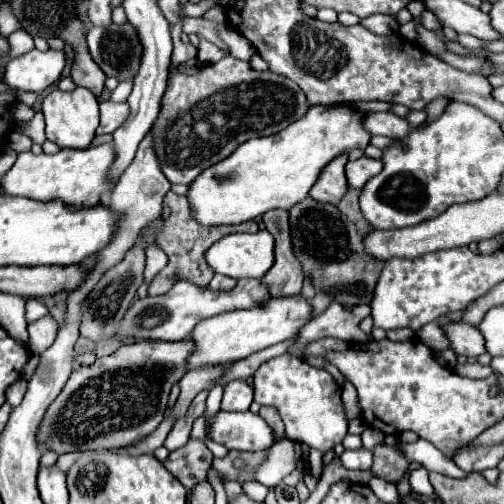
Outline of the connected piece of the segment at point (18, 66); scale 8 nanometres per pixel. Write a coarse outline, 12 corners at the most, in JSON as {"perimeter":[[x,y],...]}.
{"perimeter":[[30,51],[12,59],[4,83],[42,93],[62,73],[64,51]]}

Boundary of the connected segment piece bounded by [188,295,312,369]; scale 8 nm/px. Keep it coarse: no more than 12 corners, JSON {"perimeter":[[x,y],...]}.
{"perimeter":[[302,295],[198,323],[188,369],[240,361],[296,337]]}

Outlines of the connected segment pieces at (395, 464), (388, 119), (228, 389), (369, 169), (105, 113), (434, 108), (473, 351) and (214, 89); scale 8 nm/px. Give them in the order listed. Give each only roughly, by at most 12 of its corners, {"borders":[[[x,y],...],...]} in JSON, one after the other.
{"borders":[[[386,443],[374,449],[372,471],[390,483],[400,481],[408,461]],[[368,113],[372,135],[402,139],[410,123],[394,113]],[[234,379],[224,385],[224,411],[246,411],[252,387]],[[360,157],[346,163],[348,185],[362,189],[382,161]],[[100,103],[98,135],[114,133],[128,117],[128,103]],[[438,97],[425,109],[425,123],[437,119],[444,112],[449,99]],[[444,325],[450,349],[466,357],[486,353],[484,337],[476,327]],[[226,55],[172,71],[152,129],[190,185],[308,111],[294,81]]]}

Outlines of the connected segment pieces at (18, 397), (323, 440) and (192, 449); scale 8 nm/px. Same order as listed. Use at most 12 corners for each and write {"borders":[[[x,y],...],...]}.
{"borders":[[[16,381],[6,393],[6,401],[12,407],[24,399],[28,381]],[[280,355],[254,373],[254,401],[288,439],[322,453],[350,419],[328,371]],[[190,439],[162,463],[186,489],[206,481],[214,455]]]}

